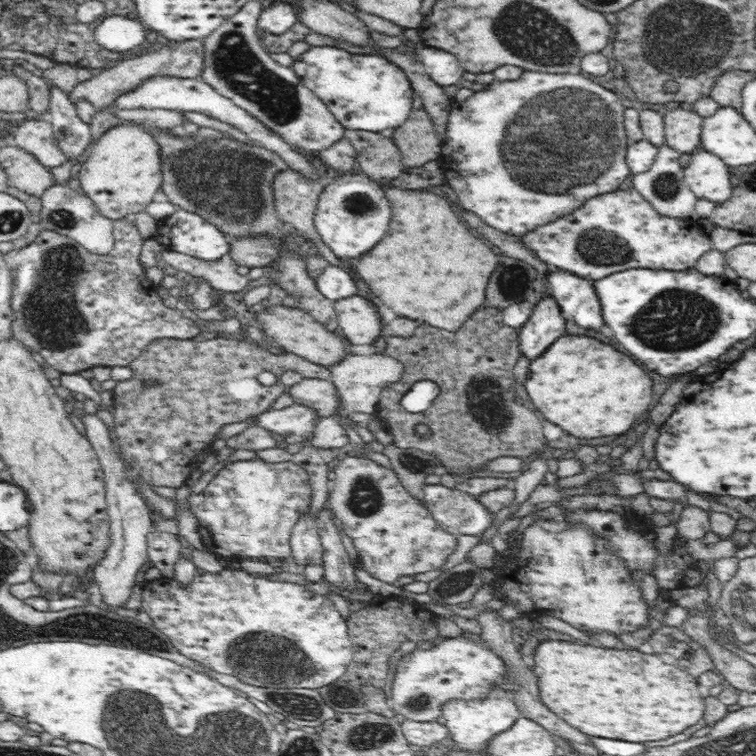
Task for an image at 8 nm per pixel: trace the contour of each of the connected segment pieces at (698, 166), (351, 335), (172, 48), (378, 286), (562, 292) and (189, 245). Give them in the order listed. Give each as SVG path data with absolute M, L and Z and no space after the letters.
M699 149L690 154L689 164L682 168L683 180L698 198L720 205L732 196L728 167L718 155Z
M358 294L333 301L337 324L352 345L372 345L382 333L380 312L372 301Z
M186 40L186 42L169 42L158 51L150 51L140 54L135 58L122 60L114 68L103 70L100 74L92 76L89 80L78 82L74 90L68 93L71 104L84 99L96 107L103 109L114 103L114 100L136 88L140 82L154 78L154 76L171 76L172 78L199 78L204 68L204 43L202 40Z
M385 187L385 197L391 204L392 222L386 238L357 258L357 274L384 304L388 304L396 314L428 322L433 327L455 331L466 322L466 318L484 302L484 290L490 274L494 272L498 260L496 254L478 240L452 212L446 199L425 189L406 190Z
M548 272L548 278L546 278L552 287L552 296L555 298L555 301L560 305L561 313L565 318L570 318L574 320L578 326L582 328L586 328L586 330L594 330L594 332L600 332L602 328L606 328L604 326L604 319L602 318L602 308L600 308L600 299L594 290L594 284L592 284L592 280L586 278L578 278L578 276L574 276L574 274L568 272L568 274L564 274L564 272Z
M176 208L167 218L158 220L157 237L169 251L181 252L200 260L215 261L230 250L224 233L218 227L210 224L204 217L194 214L187 209Z

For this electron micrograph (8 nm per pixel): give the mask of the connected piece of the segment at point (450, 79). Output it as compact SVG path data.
M424 46L416 53L420 56L426 73L440 86L452 86L466 76L465 70L460 66L460 61L454 58L451 52Z

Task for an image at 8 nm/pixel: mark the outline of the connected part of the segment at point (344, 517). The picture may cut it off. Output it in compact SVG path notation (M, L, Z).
M350 452L340 458L333 471L334 481L331 483L331 493L326 505L336 515L344 537L353 542L362 568L374 578L392 584L401 576L414 576L439 569L446 562L446 558L456 550L458 536L440 528L427 507L402 486L392 468L382 467L371 459L354 456Z

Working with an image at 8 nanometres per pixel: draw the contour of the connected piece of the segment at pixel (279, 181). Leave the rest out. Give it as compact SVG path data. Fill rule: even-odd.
M290 169L278 173L273 180L273 197L275 200L275 213L282 221L292 226L304 240L310 239L318 246L319 254L326 258L330 265L341 267L348 272L350 276L355 277L355 269L345 265L338 257L326 246L319 237L318 231L314 224L315 212L317 209L318 198L327 185L328 180L310 179L302 175L302 173Z

